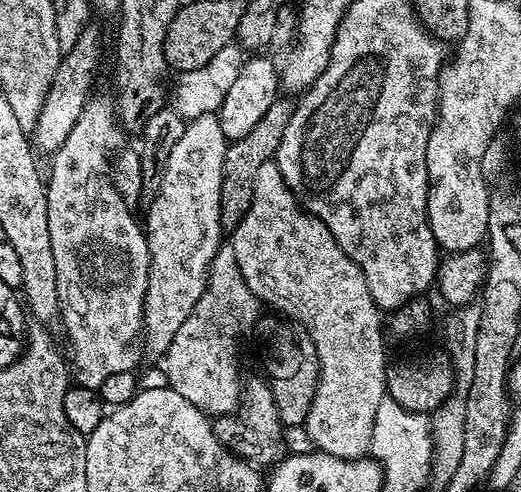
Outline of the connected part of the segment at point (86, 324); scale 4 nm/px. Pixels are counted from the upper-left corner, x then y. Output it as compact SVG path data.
M98 94L89 97L82 108L82 116L78 116L74 128L70 128L70 136L66 136L64 143L51 155L52 171L46 174L50 248L54 248L54 268L58 268L62 327L72 345L70 366L75 381L91 390L99 390L102 380L106 380L110 372L126 372L135 367L136 354L131 346L144 329L144 302L151 268L145 231L128 211L108 171L108 157L119 148L126 134L117 119L113 99L109 95L107 98L104 94Z

